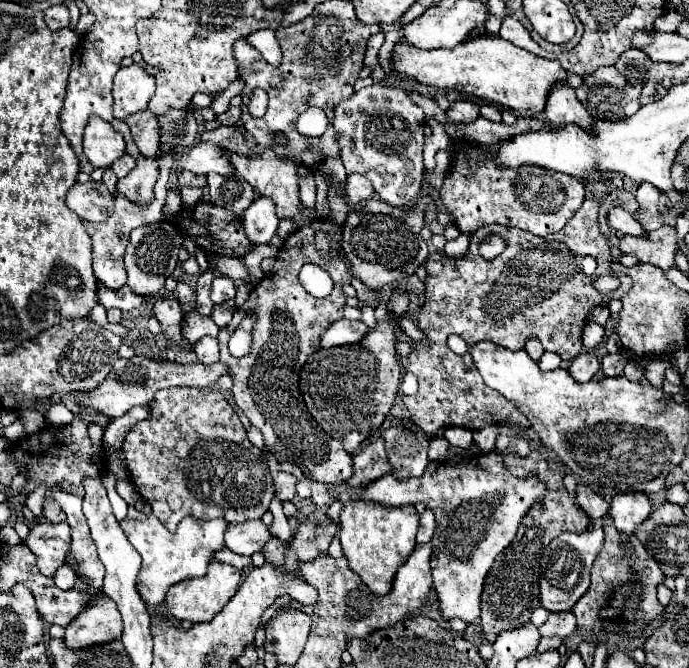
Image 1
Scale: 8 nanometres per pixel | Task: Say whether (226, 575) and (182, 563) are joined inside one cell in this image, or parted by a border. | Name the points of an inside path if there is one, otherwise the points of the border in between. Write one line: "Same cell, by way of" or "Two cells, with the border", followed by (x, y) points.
Two cells, with the border (164, 602), (166, 593), (173, 584), (188, 580), (189, 578), (205, 576), (209, 569), (209, 564), (212, 564), (214, 559)

